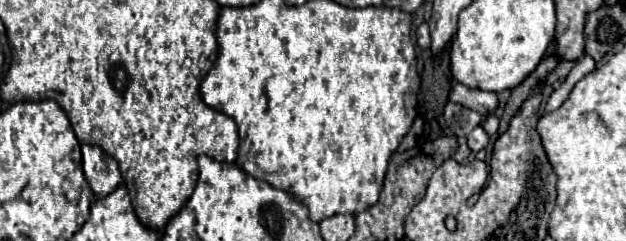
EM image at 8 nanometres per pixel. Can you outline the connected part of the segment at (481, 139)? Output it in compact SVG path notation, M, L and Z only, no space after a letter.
M476 126L476 128L468 134L468 146L470 146L470 150L472 150L472 152L478 152L478 150L486 148L486 144L488 144L488 134L484 132L482 126Z

